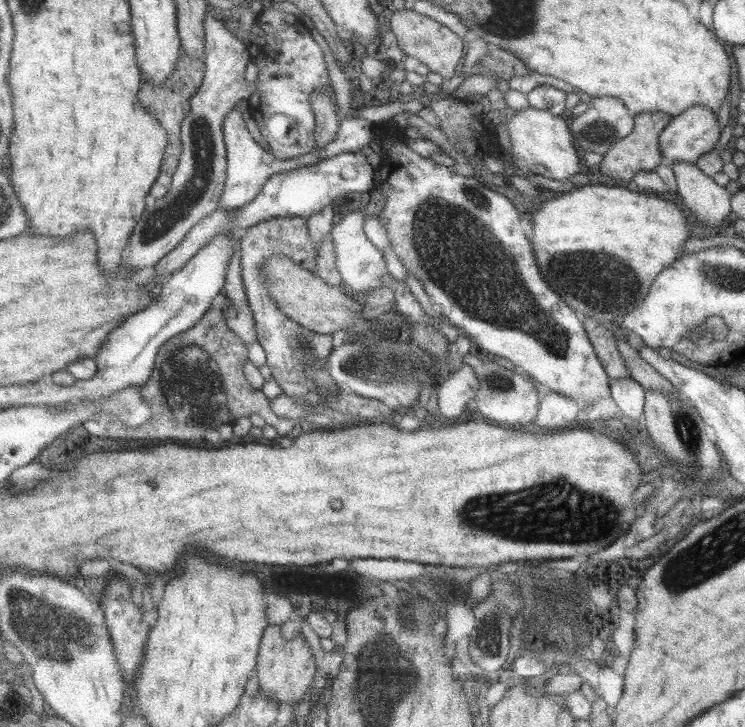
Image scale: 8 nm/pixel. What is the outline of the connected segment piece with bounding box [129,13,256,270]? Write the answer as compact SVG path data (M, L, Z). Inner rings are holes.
M211 14L205 15L205 62L207 65L204 84L198 93L190 100L191 110L182 122L181 134L183 143L182 157L178 170L174 176L173 186L165 198L157 199L154 207L148 208L135 228L130 240L129 264L137 270L147 266L157 266L158 262L166 257L175 247L179 246L190 234L196 225L220 209L223 191L226 188L228 174L228 150L223 130L223 121L226 114L239 104L239 100L246 100L255 94L256 83L245 79L247 64L252 62L247 45L236 37L226 23L216 20Z

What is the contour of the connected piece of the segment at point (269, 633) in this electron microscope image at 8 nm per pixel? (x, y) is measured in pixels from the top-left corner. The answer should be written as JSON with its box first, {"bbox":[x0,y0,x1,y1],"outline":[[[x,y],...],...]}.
{"bbox":[256,624,317,708],"outline":[[[268,624],[262,640],[256,669],[260,689],[278,704],[284,702],[295,708],[302,698],[307,696],[307,688],[314,684],[316,678],[317,666],[313,648],[303,633],[295,635],[293,640],[287,640],[283,634],[282,624]]]}

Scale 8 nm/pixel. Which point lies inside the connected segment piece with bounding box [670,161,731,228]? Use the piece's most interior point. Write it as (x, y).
(710, 203)

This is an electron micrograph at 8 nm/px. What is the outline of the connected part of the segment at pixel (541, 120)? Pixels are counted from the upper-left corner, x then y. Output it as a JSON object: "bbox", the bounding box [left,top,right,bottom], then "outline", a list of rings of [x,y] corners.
{"bbox":[504,106,579,180],"outline":[[[528,106],[506,119],[504,126],[509,134],[514,156],[528,173],[554,180],[566,180],[577,174],[579,156],[573,146],[574,135],[569,132],[567,122],[563,122],[561,116]]]}

